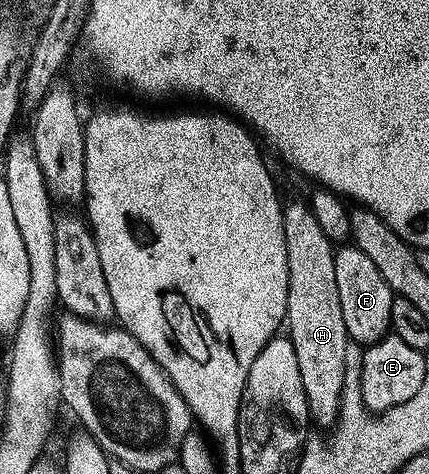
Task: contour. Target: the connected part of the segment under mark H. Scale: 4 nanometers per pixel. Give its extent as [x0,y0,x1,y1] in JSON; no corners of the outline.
[283,201,349,428]

